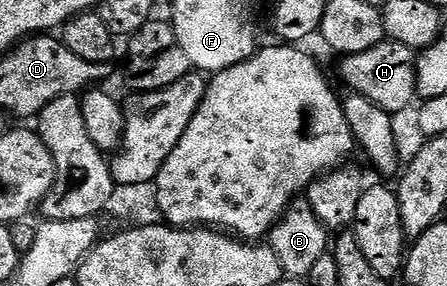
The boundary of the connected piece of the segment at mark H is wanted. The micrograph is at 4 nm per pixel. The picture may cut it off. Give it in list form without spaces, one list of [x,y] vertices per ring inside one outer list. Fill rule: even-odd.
[[[386,39],[378,47],[370,47],[370,51],[344,57],[341,60],[340,77],[349,85],[347,88],[351,92],[370,99],[370,103],[378,103],[378,107],[382,107],[387,113],[399,115],[411,101],[417,100],[417,56],[417,50]]]

